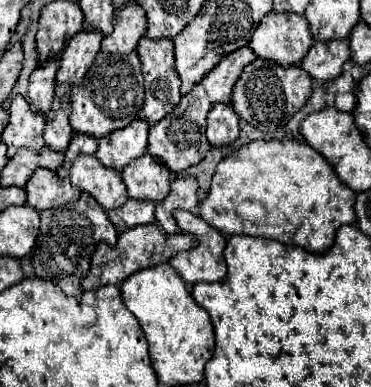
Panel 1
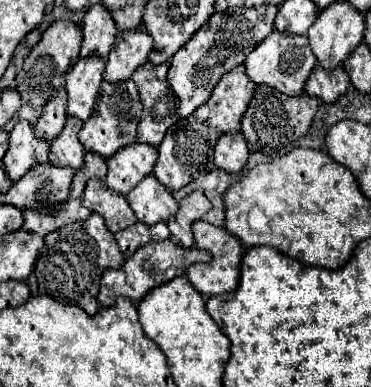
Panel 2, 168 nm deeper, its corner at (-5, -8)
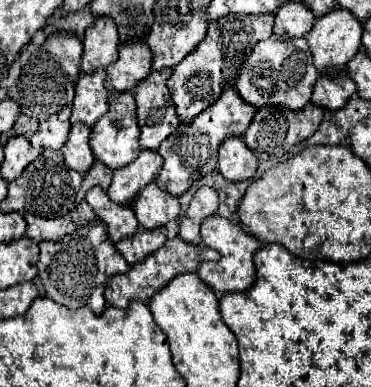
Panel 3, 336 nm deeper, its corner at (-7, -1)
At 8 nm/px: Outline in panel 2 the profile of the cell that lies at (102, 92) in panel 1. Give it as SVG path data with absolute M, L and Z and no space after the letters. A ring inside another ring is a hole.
M124 80L124 82L116 82L116 84L102 82L96 112L84 122L78 138L86 152L94 152L98 156L112 158L120 148L136 142L136 126L140 122L140 116L142 116L140 94L132 80Z

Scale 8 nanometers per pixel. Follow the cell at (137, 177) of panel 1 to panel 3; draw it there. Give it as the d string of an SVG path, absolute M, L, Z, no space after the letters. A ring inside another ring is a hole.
M148 183L132 203L138 223L144 229L162 227L180 215L180 203L156 183Z

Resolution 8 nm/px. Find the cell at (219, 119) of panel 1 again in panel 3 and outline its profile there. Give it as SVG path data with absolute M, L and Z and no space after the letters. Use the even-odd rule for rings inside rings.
M230 137L220 145L220 155L218 155L218 171L228 179L228 181L244 181L254 175L258 167L258 159L244 145L242 137Z

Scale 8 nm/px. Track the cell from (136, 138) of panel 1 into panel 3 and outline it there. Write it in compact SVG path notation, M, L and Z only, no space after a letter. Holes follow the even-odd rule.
M142 149L132 163L114 171L112 183L108 187L108 195L112 197L112 201L132 203L136 193L140 193L144 185L156 179L156 173L160 169L162 169L160 153Z

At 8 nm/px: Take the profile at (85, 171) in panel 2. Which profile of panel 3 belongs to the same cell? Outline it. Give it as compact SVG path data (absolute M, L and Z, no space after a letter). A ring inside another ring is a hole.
M96 161L96 163L92 165L92 169L88 169L88 173L84 175L84 181L82 181L80 189L78 189L76 201L80 203L94 185L100 185L102 189L108 189L110 181L112 181L112 169L108 169L108 167L102 165L100 161Z

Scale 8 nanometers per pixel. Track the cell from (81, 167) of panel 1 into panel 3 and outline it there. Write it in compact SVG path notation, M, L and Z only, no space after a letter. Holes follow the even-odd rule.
M92 187L86 195L86 201L94 209L94 213L106 223L108 235L114 243L124 237L130 237L136 231L138 221L132 213L132 207L112 201L102 187Z

